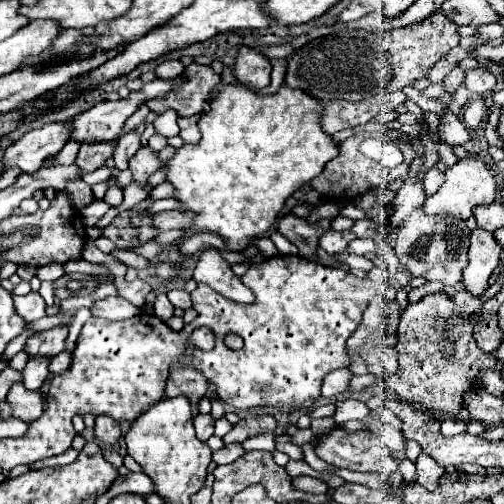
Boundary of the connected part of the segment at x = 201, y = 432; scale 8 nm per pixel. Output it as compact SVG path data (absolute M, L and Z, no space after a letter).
M197 415L195 417L195 431L197 431L197 437L199 437L199 441L207 441L211 435L213 435L213 417L211 415Z

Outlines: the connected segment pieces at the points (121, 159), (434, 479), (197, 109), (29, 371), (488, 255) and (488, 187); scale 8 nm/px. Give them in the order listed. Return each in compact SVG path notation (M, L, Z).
M135 131L123 135L115 147L115 153L113 153L113 161L115 161L115 169L119 171L125 171L127 169L127 163L131 159L131 155L135 155L135 151L139 149L139 135Z
M425 453L419 455L419 459L417 459L417 483L419 485L423 485L427 491L435 491L443 473L445 473L445 469L441 465L437 465L431 457L427 457Z
M191 63L185 71L187 81L175 93L147 103L153 113L161 115L167 109L173 109L177 111L177 115L197 115L205 111L215 87L221 83L221 77L209 65Z
M33 357L27 361L25 369L21 371L21 381L27 389L39 389L43 385L43 381L49 377L49 369L47 369L49 359L47 357Z
M475 229L471 233L469 247L469 265L463 269L461 283L471 295L483 295L489 289L489 277L499 263L501 245L483 229Z
M461 159L453 167L445 171L445 183L439 187L439 191L425 201L425 213L437 215L437 217L457 217L467 221L471 217L473 207L477 205L491 205L495 201L495 179L489 171L489 167L481 159Z

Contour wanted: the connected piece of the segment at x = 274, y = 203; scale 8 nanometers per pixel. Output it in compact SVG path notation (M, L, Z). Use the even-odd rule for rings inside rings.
M239 83L225 85L211 101L209 113L201 115L199 129L201 141L195 145L179 147L171 159L163 163L167 169L165 181L175 187L173 197L181 201L183 213L193 213L193 223L183 229L183 237L195 233L217 233L223 237L229 251L243 251L255 243L277 219L285 201L301 187L301 183L315 179L327 161L339 151L331 135L323 133L319 125L319 101L303 97L303 93L291 93L287 85L275 95L259 95L253 89Z

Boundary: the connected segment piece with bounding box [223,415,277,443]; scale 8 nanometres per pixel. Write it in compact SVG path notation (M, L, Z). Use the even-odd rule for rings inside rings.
M261 415L261 417L247 417L241 419L225 437L225 443L243 443L249 437L255 437L259 433L267 433L273 431L277 427L275 419L271 415Z

